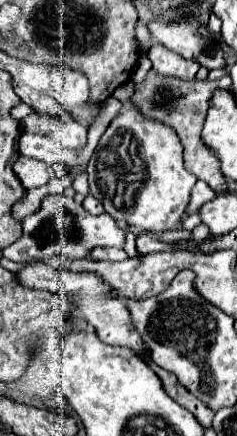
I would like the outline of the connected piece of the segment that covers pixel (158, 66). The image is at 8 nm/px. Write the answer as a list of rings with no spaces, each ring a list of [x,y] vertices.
[[[155,44],[149,50],[149,60],[153,62],[153,68],[159,74],[171,74],[175,78],[195,78],[197,70],[201,68],[199,62],[187,60],[161,44]]]

